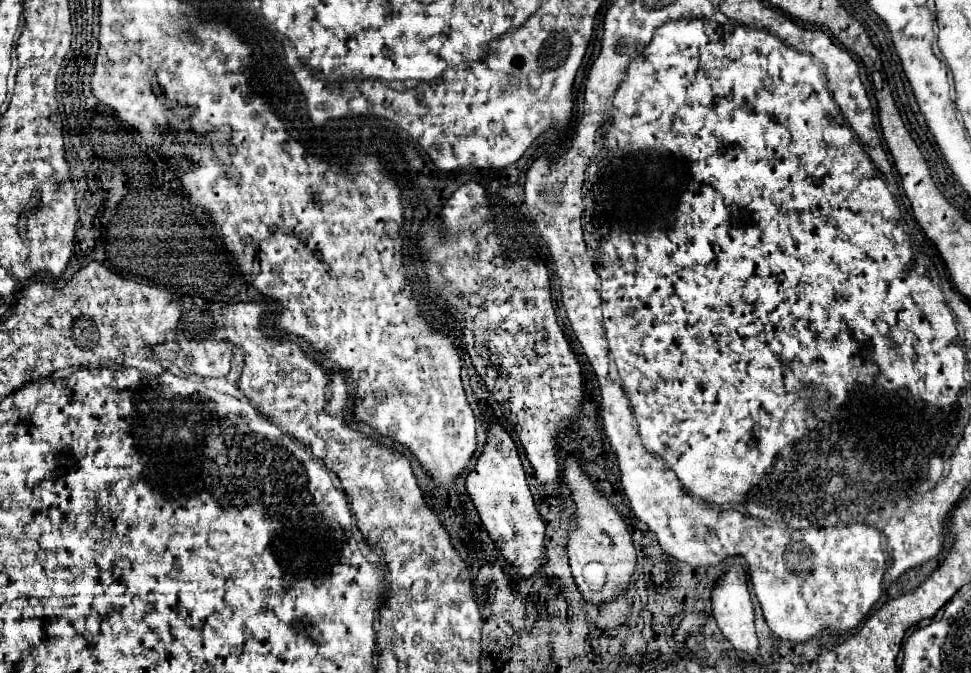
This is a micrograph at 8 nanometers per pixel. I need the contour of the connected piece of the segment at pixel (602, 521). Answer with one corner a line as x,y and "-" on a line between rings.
569,454
563,462
563,482
569,486
571,500
575,504
575,526
569,532
567,542
573,578
585,600
595,604
607,602
609,598
621,594
631,580
637,560
635,546
617,508
603,496
601,490
595,488
595,482
585,474
585,470
579,464
579,458
575,458
573,454

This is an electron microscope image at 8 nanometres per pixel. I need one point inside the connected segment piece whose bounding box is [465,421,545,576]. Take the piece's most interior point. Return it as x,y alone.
497,485

